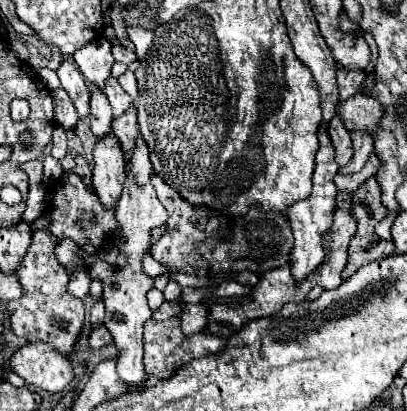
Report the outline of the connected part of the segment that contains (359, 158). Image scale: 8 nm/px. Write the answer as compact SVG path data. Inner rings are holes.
M351 130L349 134L351 134L351 140L353 140L353 158L351 158L351 162L347 166L343 166L339 170L341 174L355 174L355 172L359 172L365 166L369 154L373 152L373 138L371 138L369 132L365 132L365 130Z

